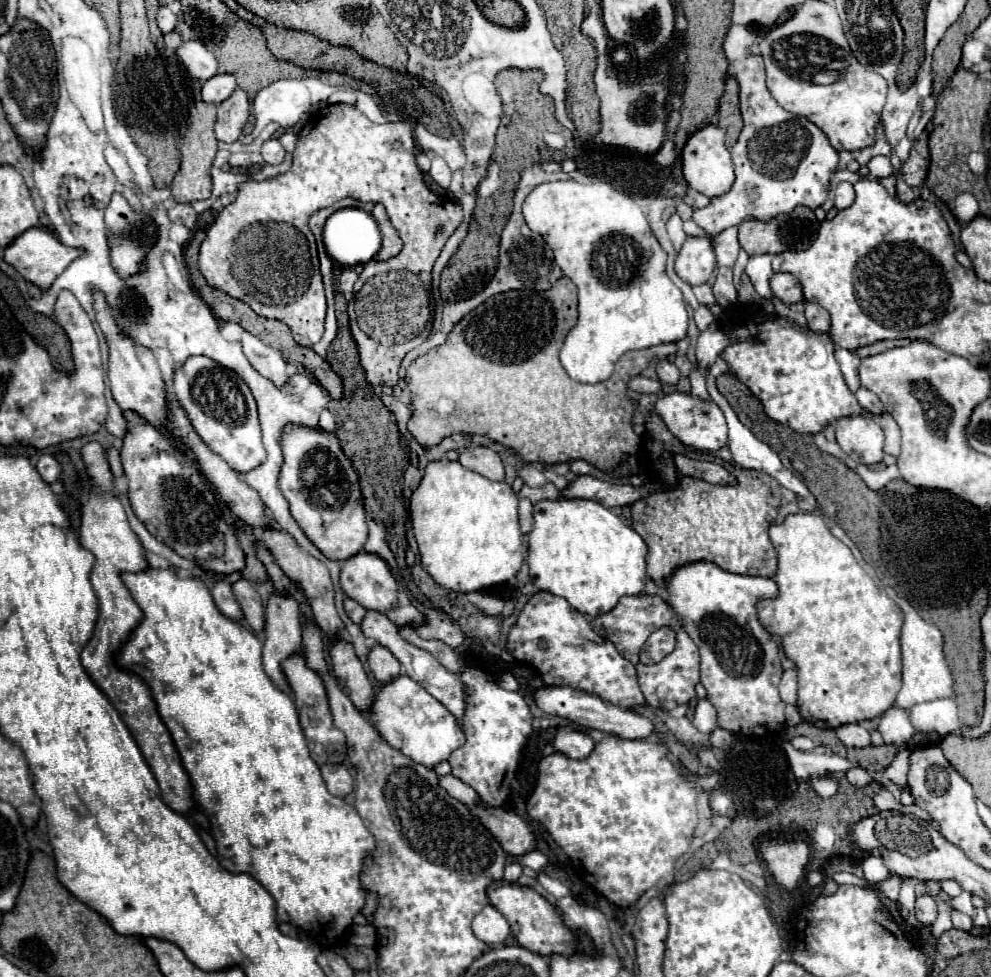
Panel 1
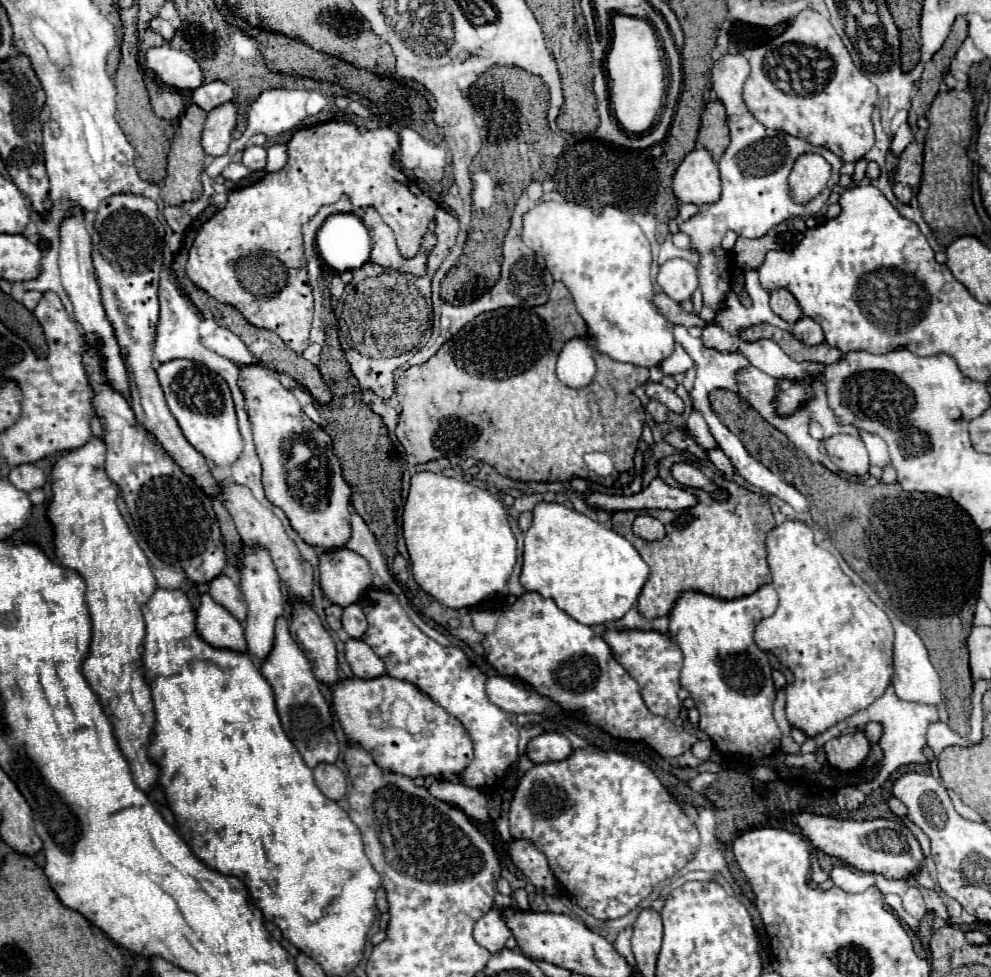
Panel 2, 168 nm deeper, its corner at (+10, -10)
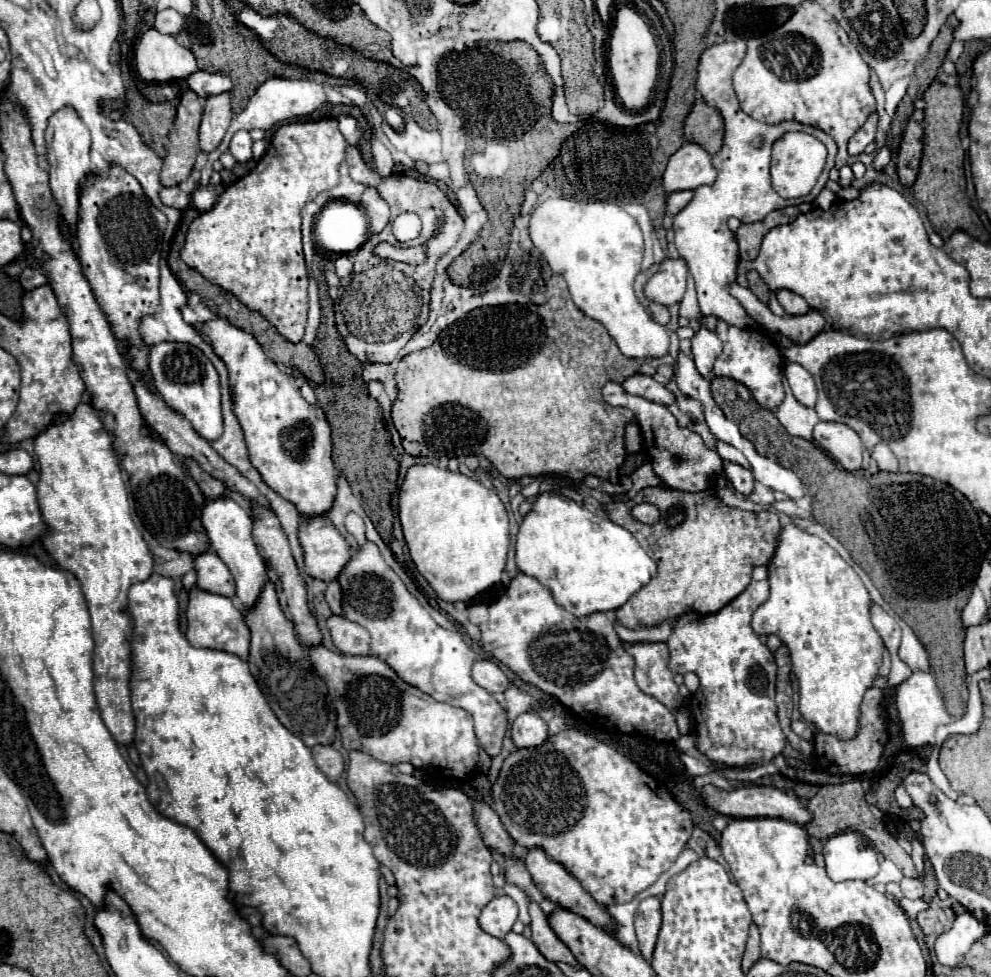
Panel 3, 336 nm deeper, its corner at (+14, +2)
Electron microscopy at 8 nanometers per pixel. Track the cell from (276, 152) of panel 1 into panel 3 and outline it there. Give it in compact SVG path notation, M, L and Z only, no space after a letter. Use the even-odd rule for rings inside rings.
M241 131L241 133L235 133L233 139L231 139L231 145L229 145L229 151L231 155L237 159L237 161L249 161L253 157L251 153L251 145L253 145L253 139L249 133Z

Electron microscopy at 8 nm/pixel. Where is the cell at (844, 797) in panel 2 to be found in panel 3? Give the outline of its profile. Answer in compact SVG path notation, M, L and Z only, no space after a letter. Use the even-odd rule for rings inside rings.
M849 781L849 783L841 783L841 785L823 785L819 789L819 793L809 801L809 809L813 811L813 819L815 819L809 825L805 825L807 831L809 831L809 835L825 839L829 835L837 835L837 833L845 833L845 831L857 831L857 833L865 835L873 843L873 847L879 853L883 853L883 857L891 859L903 871L905 877L919 877L917 869L915 869L915 865L911 861L911 855L907 855L899 847L897 839L885 833L881 821L877 821L871 815L869 805L865 803L865 791L863 791L863 787L861 787L859 781Z

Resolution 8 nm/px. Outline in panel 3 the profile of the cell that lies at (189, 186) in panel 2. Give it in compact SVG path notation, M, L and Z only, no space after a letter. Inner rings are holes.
M185 91L181 95L175 127L169 133L167 157L161 169L161 183L165 187L179 185L185 181L195 165L195 157L199 153L199 123L203 115L205 99L193 91Z

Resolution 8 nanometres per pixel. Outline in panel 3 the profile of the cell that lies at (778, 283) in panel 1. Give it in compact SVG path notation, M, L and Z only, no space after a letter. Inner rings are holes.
M779 289L779 291L775 291L775 295L777 295L777 301L783 305L787 315L803 315L803 313L807 313L811 309L807 305L807 301L803 297L799 297L797 293L793 293L793 291Z

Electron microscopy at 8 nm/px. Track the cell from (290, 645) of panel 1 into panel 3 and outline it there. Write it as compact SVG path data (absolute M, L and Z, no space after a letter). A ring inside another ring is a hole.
M221 497L217 501L205 501L203 509L203 527L207 531L207 537L211 541L211 549L223 559L223 563L229 567L231 575L235 577L237 585L237 597L241 601L241 607L245 611L253 609L253 605L261 597L261 589L265 587L267 573L265 573L265 561L257 549L257 543L253 541L253 517L239 507L231 497Z

